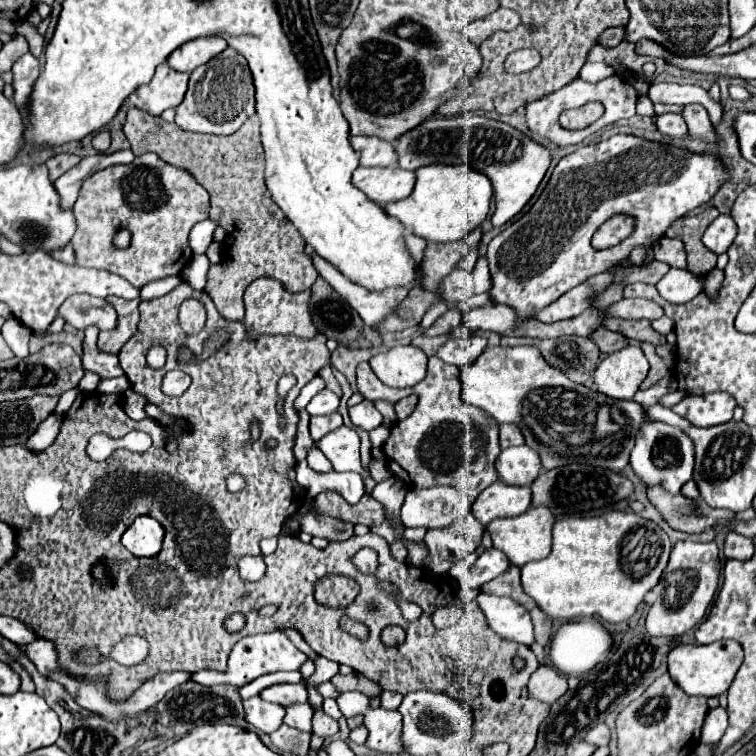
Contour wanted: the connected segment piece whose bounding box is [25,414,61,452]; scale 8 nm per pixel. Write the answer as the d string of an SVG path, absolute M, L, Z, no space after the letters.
M51 414L47 420L43 420L43 424L35 430L35 434L27 440L25 446L31 452L43 452L45 448L49 448L55 442L55 438L59 434L59 428L61 428L61 416Z

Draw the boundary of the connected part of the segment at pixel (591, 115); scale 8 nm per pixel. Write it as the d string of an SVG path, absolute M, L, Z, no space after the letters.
M589 102L585 106L575 108L575 110L561 112L559 124L561 124L561 128L567 128L567 130L581 130L581 128L587 128L589 124L593 124L601 114L603 114L601 104Z

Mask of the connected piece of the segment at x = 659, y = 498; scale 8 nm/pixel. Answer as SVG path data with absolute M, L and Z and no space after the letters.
M649 486L647 492L649 500L665 516L669 526L681 532L703 532L713 528L715 524L729 524L733 518L733 512L713 510L701 498L689 500L681 494L673 496L663 488L653 486Z

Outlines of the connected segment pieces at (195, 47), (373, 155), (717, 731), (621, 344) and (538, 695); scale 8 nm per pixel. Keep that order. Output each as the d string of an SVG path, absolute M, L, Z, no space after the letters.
M217 36L197 38L197 40L191 40L189 44L183 44L181 48L177 48L177 52L173 52L169 56L167 64L179 72L193 72L197 66L209 62L213 56L217 56L225 48L227 48L227 42Z
M351 136L351 146L361 154L361 166L395 166L397 154L391 142L377 136Z
M717 706L717 708L711 708L707 718L705 718L705 724L703 724L703 734L701 734L701 742L705 744L717 744L721 740L721 736L725 734L725 728L729 724L729 716L727 716L727 710Z
M601 328L601 330L593 332L591 338L597 340L597 346L601 348L603 354L613 354L613 352L629 346L629 338L627 336L623 336L619 332L611 332L607 328Z
M541 666L537 668L537 672L531 674L527 690L531 698L553 704L557 698L561 698L567 692L567 678L559 674L555 668Z

